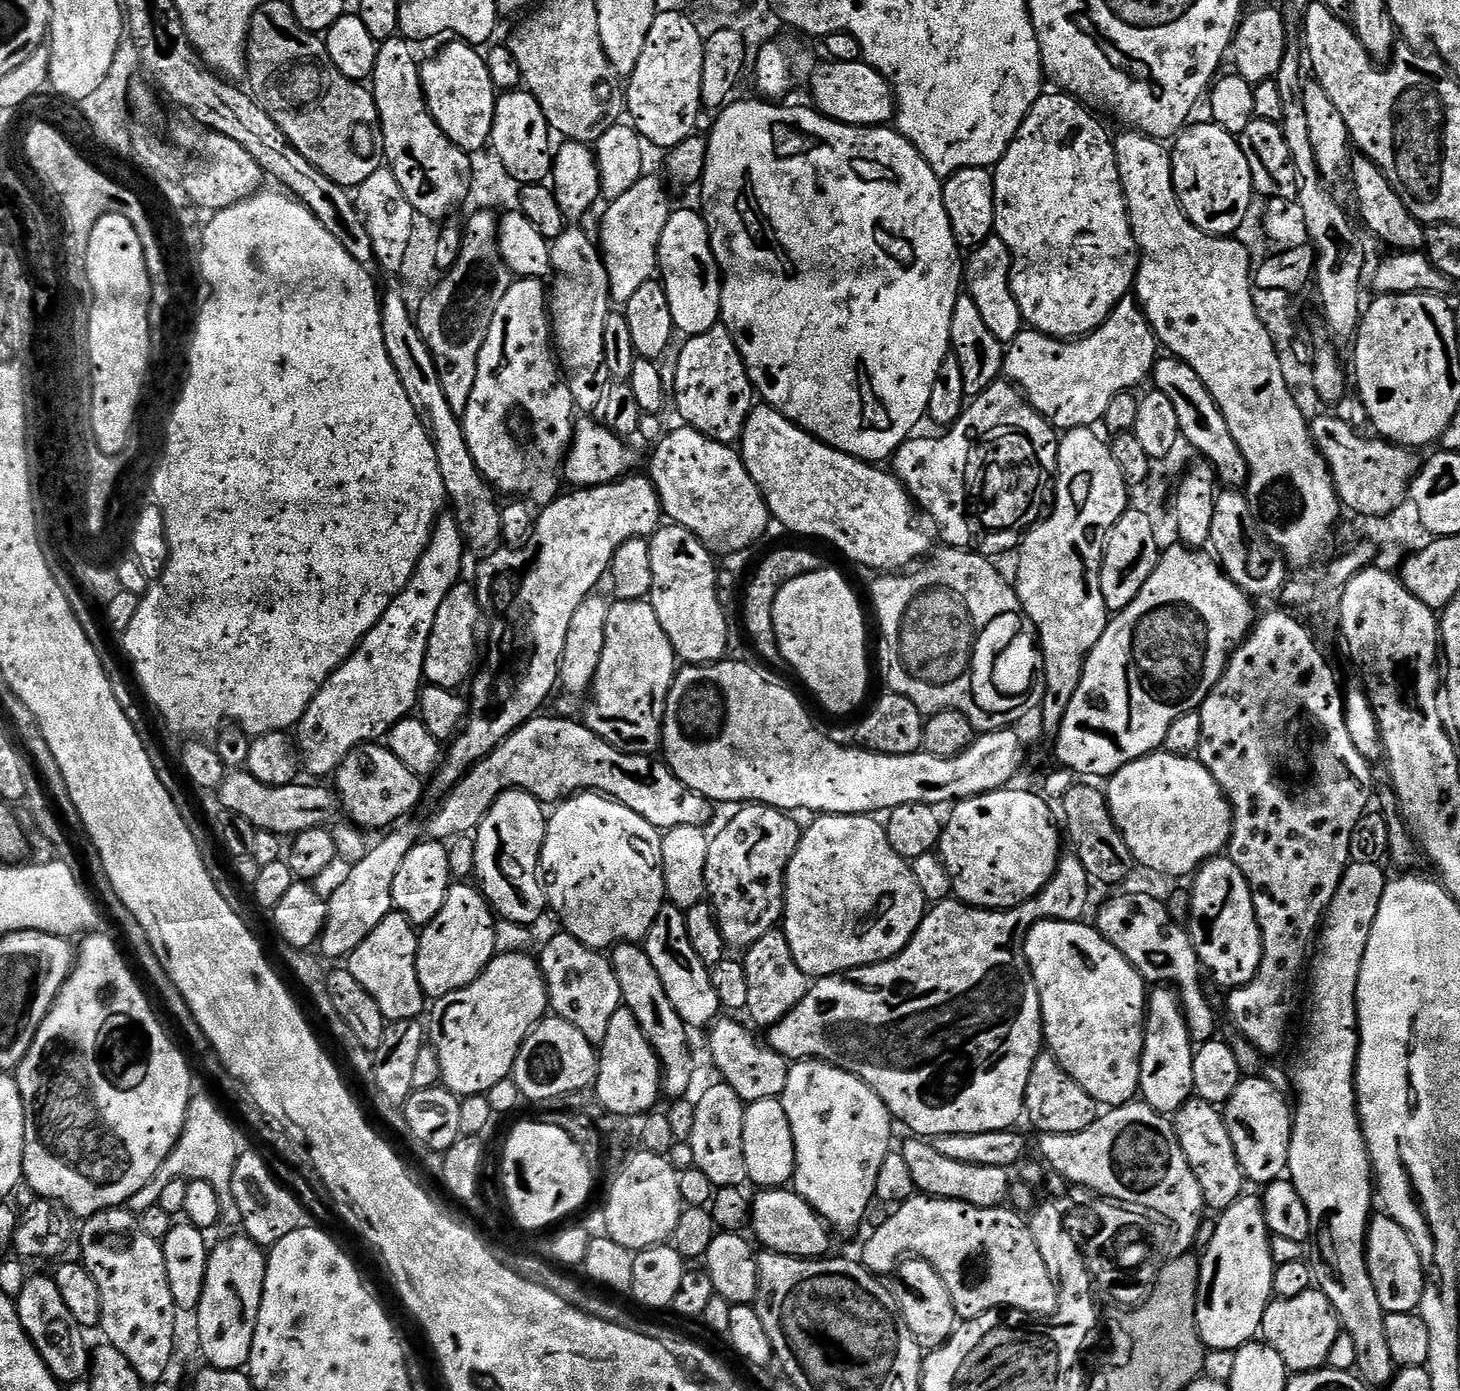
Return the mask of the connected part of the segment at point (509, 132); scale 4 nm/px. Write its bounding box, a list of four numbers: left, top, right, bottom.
[490,90,554,186]

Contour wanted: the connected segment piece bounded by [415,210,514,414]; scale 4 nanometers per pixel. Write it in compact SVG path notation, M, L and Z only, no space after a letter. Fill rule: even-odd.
M473 211L469 220L463 225L464 241L462 242L461 253L458 256L457 264L448 272L443 273L437 279L434 287L423 299L424 316L415 315L416 325L422 334L422 338L426 342L426 346L430 350L430 354L434 358L434 366L438 366L438 378L442 382L442 390L446 393L446 400L450 402L450 410L454 410L458 414L463 414L468 406L470 406L470 396L474 394L474 382L478 378L478 354L482 354L482 346L486 342L486 334L490 334L490 322L494 322L494 314L498 314L498 302L502 302L502 298L506 294L506 290L510 290L514 274L504 264L504 259L500 253L500 238L498 235L498 216L495 211Z

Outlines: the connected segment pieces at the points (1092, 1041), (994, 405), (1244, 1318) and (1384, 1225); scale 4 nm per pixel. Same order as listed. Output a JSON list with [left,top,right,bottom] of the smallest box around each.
[[1024,920,1149,1108],[891,378,1060,557],[1196,1194,1276,1353],[1364,1215,1424,1313]]

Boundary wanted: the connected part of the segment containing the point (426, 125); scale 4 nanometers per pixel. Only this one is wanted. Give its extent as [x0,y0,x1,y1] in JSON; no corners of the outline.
[370,35,471,222]

